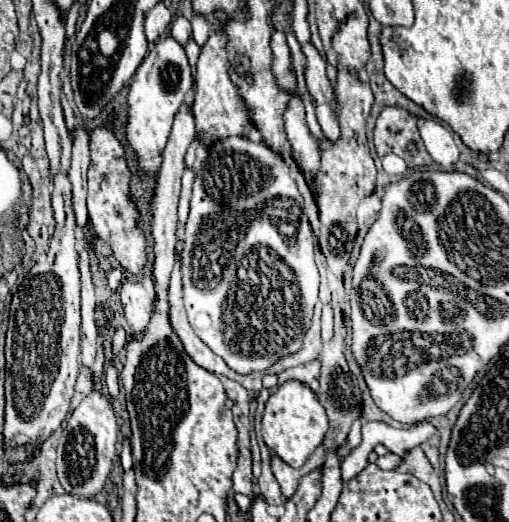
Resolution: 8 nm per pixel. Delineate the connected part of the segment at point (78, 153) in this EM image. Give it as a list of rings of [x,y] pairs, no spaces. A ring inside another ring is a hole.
[[[84,129],[74,131],[72,145],[72,163],[70,163],[70,181],[72,181],[72,205],[76,213],[76,225],[80,229],[88,223],[86,211],[86,173],[90,167],[90,151],[88,151],[88,133]]]

